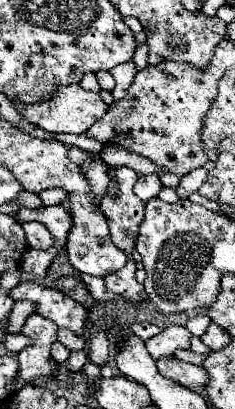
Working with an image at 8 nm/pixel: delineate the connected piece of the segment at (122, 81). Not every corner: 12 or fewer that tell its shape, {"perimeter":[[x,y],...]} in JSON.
{"perimeter":[[127,61],[111,71],[117,81],[113,101],[121,101],[133,83],[135,65]]}

